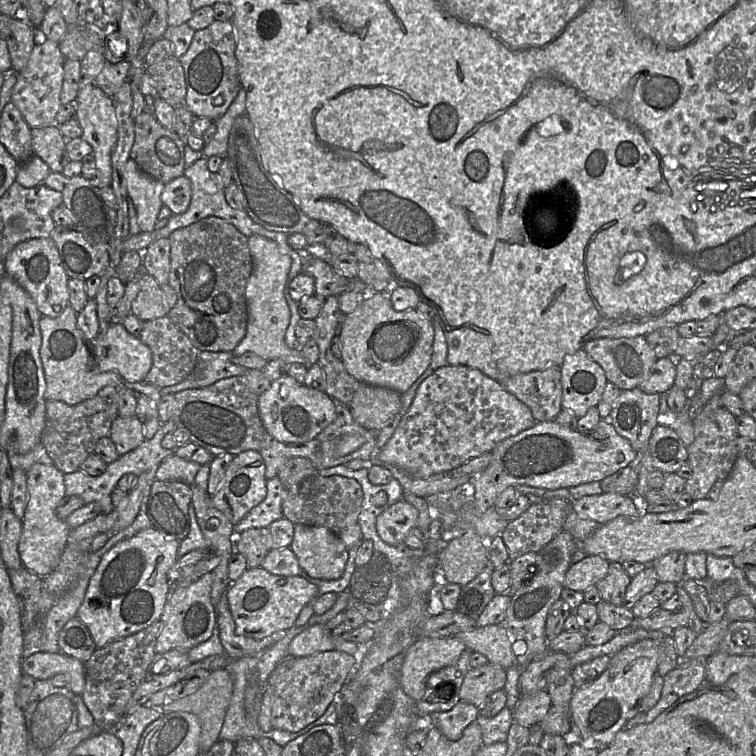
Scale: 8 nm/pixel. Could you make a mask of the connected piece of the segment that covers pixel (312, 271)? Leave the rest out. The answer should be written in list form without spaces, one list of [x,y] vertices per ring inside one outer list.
[[[303,256],[302,274],[307,274],[314,278],[315,296],[318,296],[321,299],[326,299],[329,296],[339,296],[348,290],[363,290],[365,293],[369,293],[367,286],[361,282],[358,277],[355,279],[349,279],[341,275],[330,265],[328,259],[321,259],[318,257],[304,259]]]

